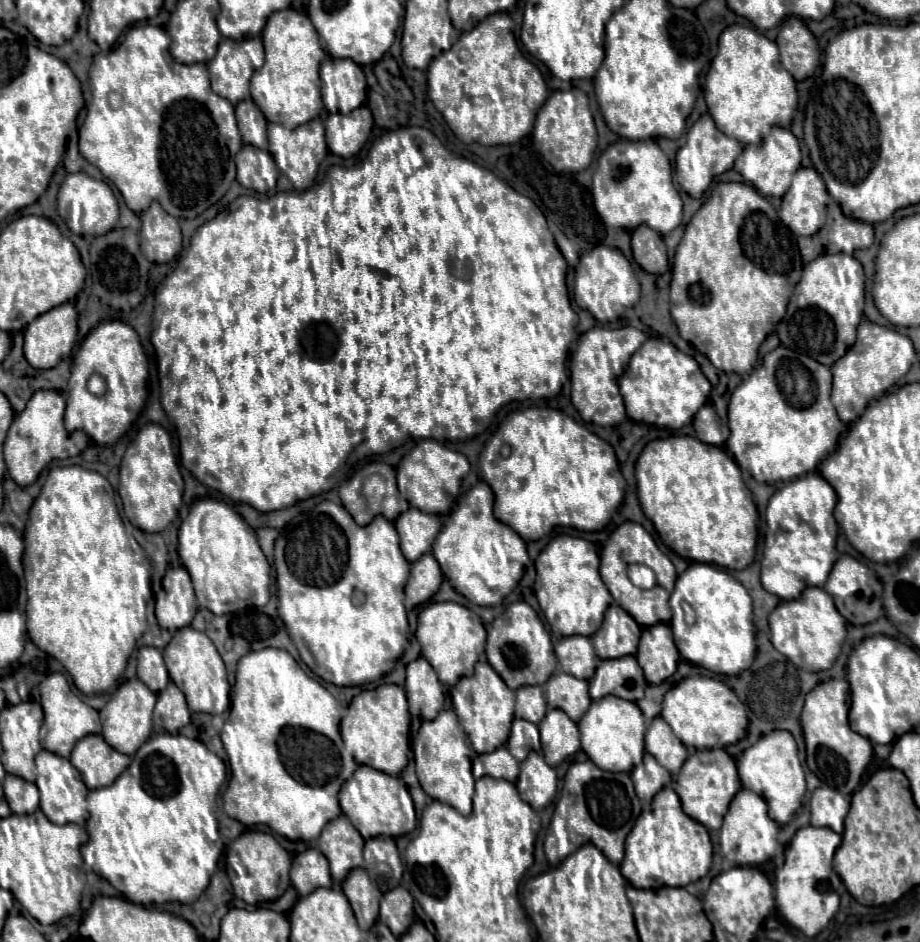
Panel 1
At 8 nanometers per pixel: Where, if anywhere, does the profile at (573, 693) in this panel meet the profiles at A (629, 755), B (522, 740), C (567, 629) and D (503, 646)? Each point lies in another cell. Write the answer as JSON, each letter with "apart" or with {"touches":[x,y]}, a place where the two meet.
{"A":{"touches":[586,710]},"B":"apart","C":"apart","D":{"touches":[549,677]}}

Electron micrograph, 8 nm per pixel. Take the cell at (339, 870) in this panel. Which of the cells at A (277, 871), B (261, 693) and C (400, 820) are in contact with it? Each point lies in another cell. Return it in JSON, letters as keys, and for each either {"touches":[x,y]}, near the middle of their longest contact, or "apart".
{"A":"apart","B":{"touches":[325,825]},"C":{"touches":[353,825]}}

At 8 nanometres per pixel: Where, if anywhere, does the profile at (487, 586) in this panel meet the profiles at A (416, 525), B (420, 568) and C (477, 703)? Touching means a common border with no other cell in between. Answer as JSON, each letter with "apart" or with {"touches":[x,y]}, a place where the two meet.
{"A":{"touches":[436,536]},"B":{"touches":[438,564]},"C":"apart"}

